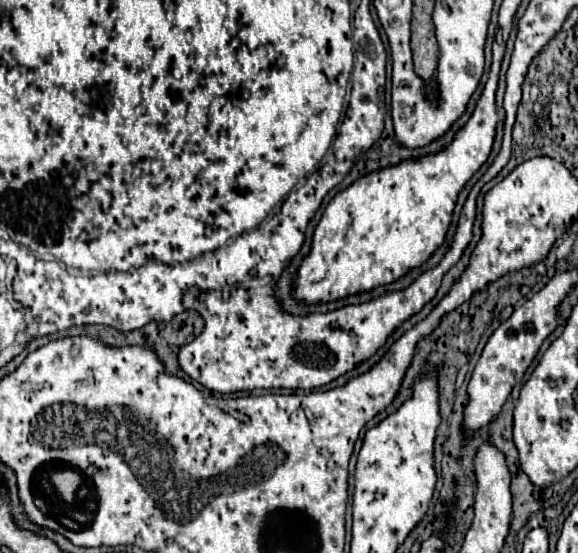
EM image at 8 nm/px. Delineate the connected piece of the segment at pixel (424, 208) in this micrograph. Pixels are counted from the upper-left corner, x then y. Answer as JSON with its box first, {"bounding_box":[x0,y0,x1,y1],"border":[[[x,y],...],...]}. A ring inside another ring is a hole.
{"bounding_box":[293,46,505,304],"border":[[[505,46],[493,48],[491,72],[483,94],[453,142],[437,154],[419,160],[403,160],[355,180],[325,208],[315,228],[313,246],[303,260],[293,296],[307,304],[331,302],[399,280],[411,268],[423,264],[445,240],[457,194],[465,182],[487,162],[495,126],[495,88]]]}

